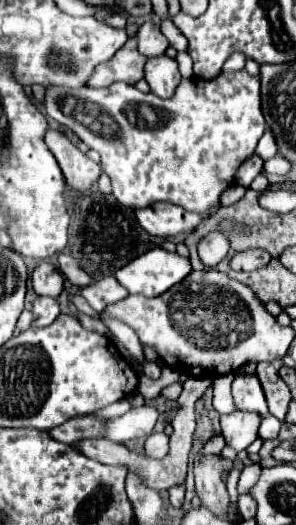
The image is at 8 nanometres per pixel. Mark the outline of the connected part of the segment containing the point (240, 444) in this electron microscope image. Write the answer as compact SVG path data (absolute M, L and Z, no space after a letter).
M235 411L231 415L221 415L219 423L225 443L237 453L241 453L257 439L261 419L259 415L247 415L247 411Z

